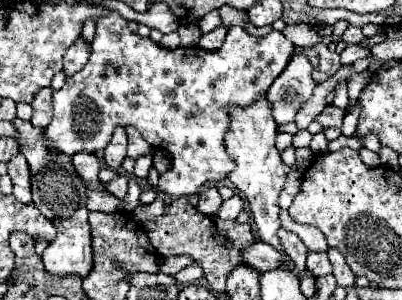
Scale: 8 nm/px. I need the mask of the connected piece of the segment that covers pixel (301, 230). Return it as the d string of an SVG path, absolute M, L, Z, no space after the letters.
M280 210L280 222L282 222L282 226L284 226L286 230L298 234L298 236L306 242L306 246L308 246L310 250L312 250L312 246L316 246L318 250L320 250L320 246L326 246L326 238L324 238L324 234L322 234L320 230L316 230L314 226L306 226L306 224L294 222L286 210Z

